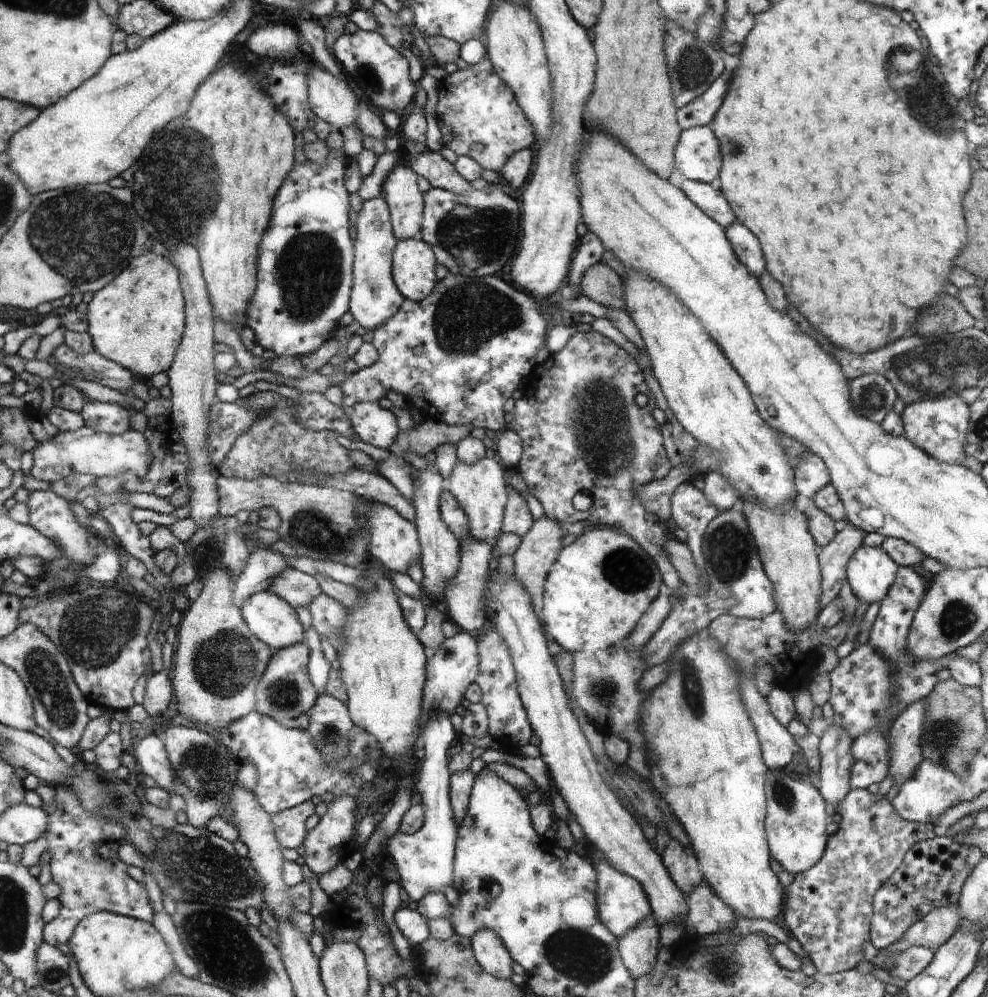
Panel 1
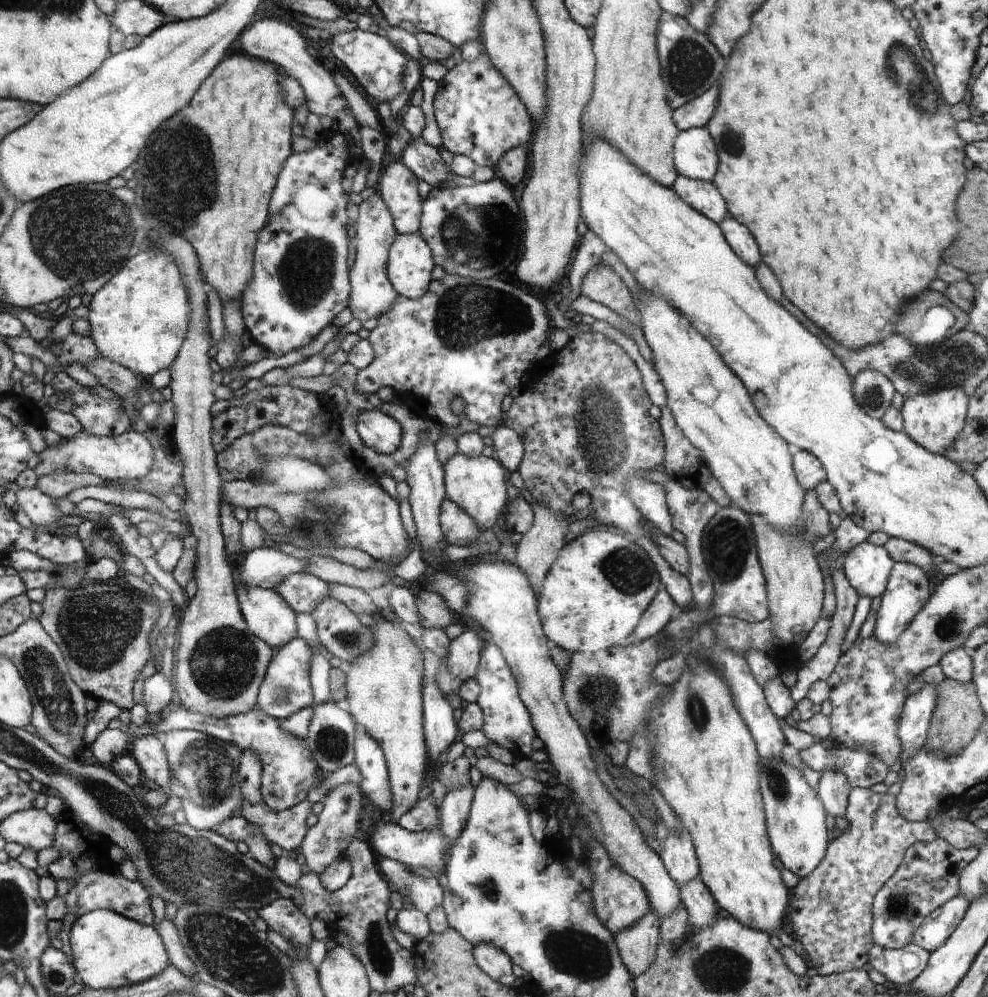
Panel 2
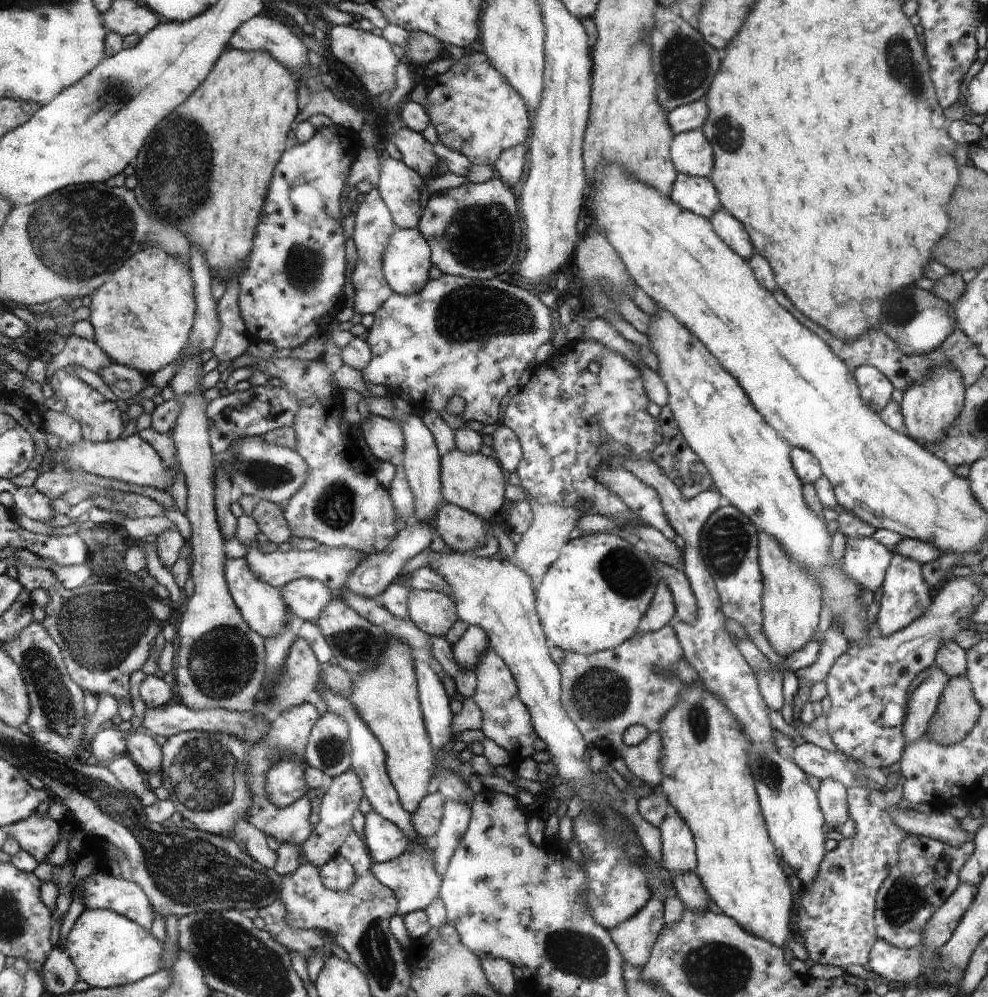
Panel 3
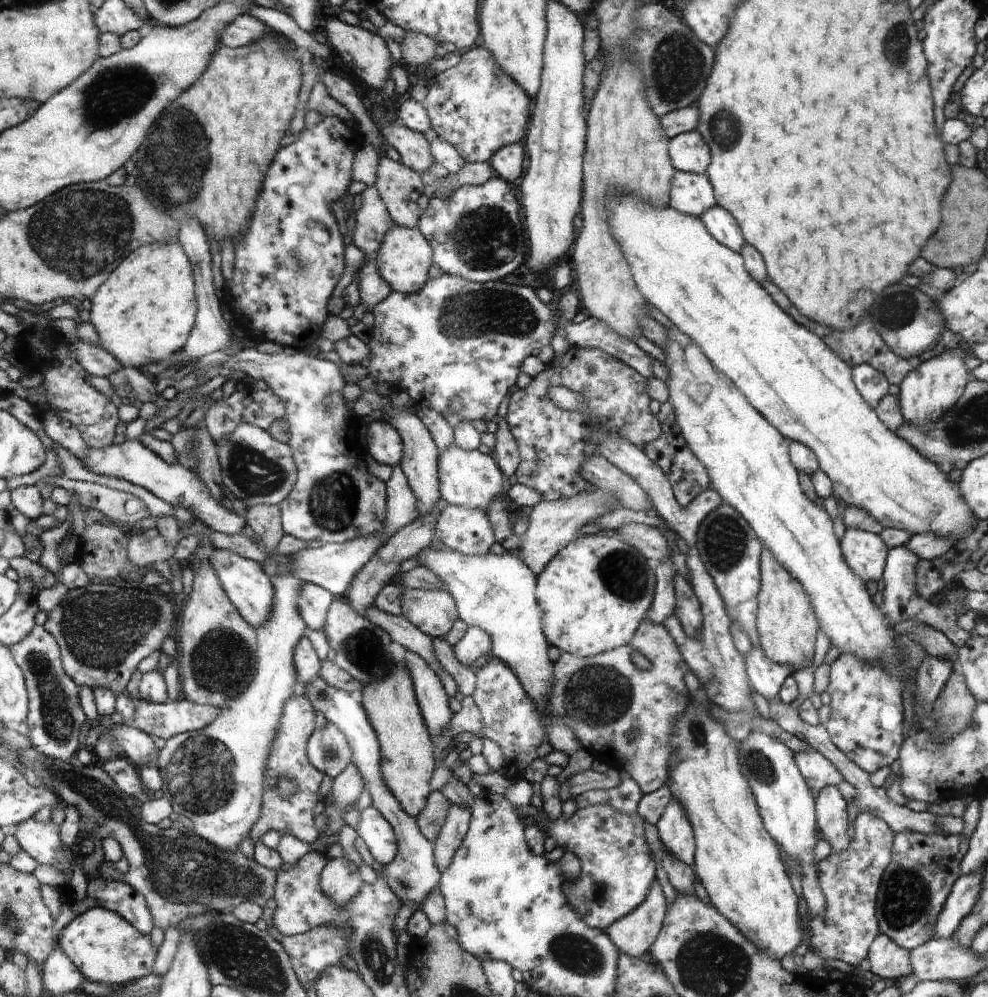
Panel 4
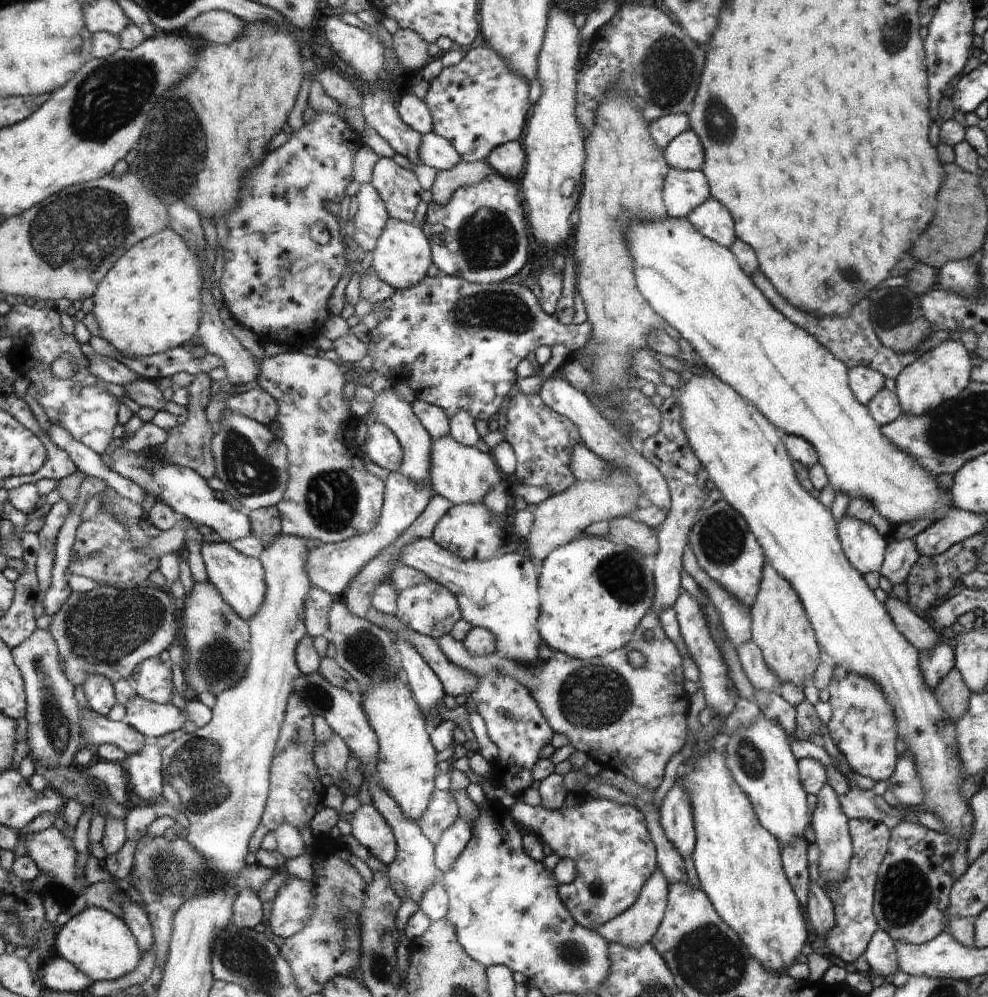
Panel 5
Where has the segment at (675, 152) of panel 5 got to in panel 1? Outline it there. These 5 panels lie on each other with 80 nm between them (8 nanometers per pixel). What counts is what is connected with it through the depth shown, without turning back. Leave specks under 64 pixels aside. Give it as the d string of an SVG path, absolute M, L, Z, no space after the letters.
M710 125L684 130L676 149L677 177L710 184L714 189L721 186L718 174L722 156L718 140Z

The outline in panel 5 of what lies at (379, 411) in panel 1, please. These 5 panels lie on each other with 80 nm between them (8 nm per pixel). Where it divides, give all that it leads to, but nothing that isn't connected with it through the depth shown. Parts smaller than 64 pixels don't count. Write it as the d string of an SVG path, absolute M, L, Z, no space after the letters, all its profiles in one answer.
M371 424L365 441L366 456L380 468L396 472L404 461L400 440L384 424Z

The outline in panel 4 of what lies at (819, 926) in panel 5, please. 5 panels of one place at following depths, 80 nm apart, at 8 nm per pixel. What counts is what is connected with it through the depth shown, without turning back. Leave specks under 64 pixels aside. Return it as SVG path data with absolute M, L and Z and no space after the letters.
M750 730L746 738L738 740L740 770L756 799L762 822L786 857L800 864L805 910L810 916L816 916L826 912L826 898L818 886L819 865L814 856L814 848L818 844L817 810L814 810L817 802L814 802L808 783L794 760L792 750L762 730Z

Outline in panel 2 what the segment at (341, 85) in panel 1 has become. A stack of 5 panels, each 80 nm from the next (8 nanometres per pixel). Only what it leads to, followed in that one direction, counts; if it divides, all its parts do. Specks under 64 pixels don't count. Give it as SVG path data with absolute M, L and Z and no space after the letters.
M263 19L255 22L254 26L250 26L242 34L242 38L239 38L238 50L261 61L274 62L276 66L280 66L282 72L298 79L303 86L309 112L313 112L316 116L330 116L338 121L340 116L349 112L347 100L334 83L331 73L324 69L319 59L311 57L306 52L307 45L304 39L286 22Z

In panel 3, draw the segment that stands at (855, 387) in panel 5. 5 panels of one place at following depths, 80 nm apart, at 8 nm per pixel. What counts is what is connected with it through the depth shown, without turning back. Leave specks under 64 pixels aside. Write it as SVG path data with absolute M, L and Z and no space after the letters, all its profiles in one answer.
M869 365L855 369L853 375L856 376L861 398L880 415L880 410L884 410L884 406L890 402L892 392L895 390L888 376Z

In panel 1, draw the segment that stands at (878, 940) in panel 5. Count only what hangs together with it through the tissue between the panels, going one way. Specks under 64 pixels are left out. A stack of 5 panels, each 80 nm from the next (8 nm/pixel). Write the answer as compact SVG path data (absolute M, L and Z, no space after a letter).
M872 944L865 946L866 960L875 968L886 970L892 977L910 981L930 965L934 952L932 948L908 946L904 952L886 954L886 950L877 950Z

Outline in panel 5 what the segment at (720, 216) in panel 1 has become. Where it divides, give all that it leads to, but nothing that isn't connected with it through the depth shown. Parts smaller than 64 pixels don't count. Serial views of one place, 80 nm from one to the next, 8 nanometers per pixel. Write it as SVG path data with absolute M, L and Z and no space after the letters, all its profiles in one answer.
M669 169L664 183L664 204L668 208L668 216L688 218L702 202L709 201L711 197L704 172Z

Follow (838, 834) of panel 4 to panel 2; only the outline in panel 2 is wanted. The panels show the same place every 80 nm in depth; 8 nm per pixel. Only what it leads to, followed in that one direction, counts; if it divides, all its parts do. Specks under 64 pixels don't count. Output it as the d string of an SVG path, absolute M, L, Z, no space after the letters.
M830 767L821 772L818 794L826 810L835 818L844 816L851 789L849 780L842 769Z

